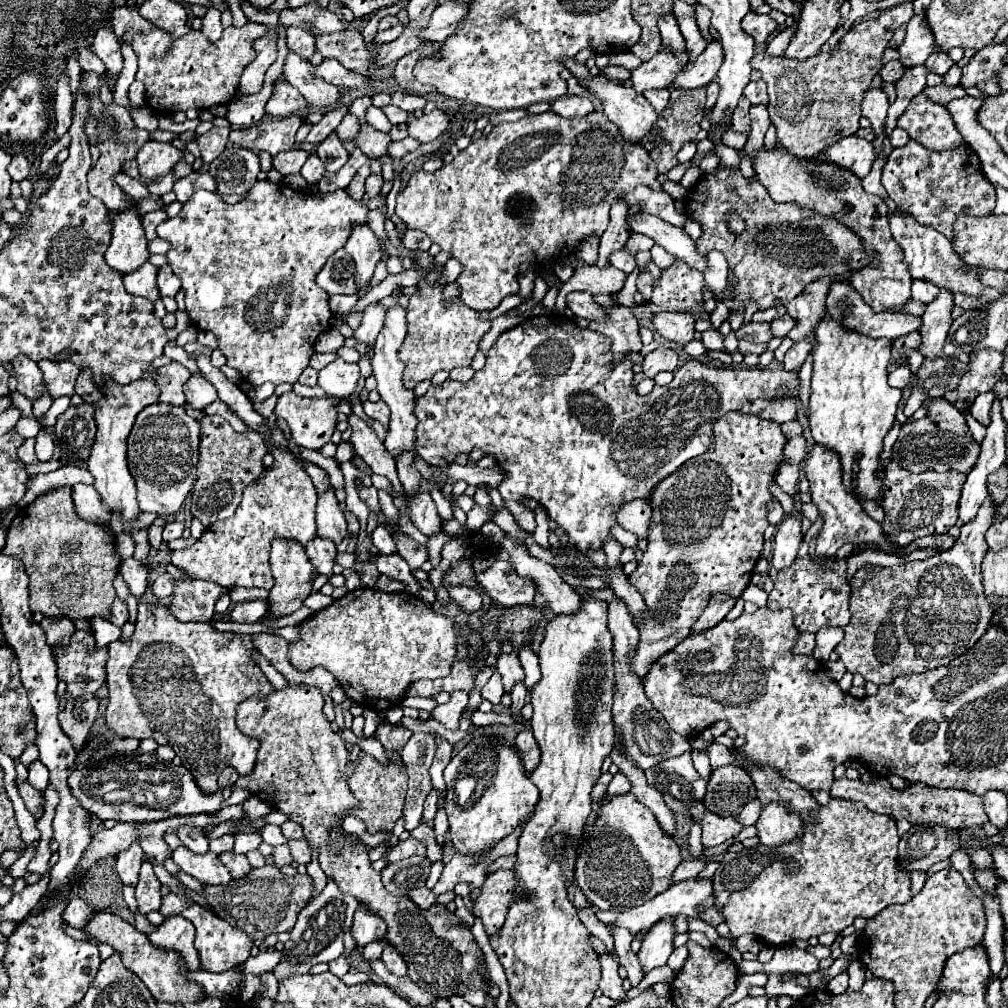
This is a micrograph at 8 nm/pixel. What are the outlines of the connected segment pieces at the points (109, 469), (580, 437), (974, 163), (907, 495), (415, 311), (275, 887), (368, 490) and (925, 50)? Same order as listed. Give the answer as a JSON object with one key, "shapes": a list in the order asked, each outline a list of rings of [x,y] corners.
{"shapes":[[[[106,382],[102,386],[104,398],[102,402],[96,402],[96,442],[92,446],[92,454],[88,458],[88,470],[94,476],[94,488],[102,498],[102,504],[110,510],[110,514],[118,514],[122,524],[134,524],[138,516],[142,514],[138,502],[136,502],[136,482],[128,470],[126,462],[126,438],[132,430],[132,424],[136,420],[136,414],[158,402],[158,386],[156,382],[132,382],[126,386],[118,386],[116,382]]],[[[544,314],[536,318],[528,318],[522,324],[502,332],[494,346],[488,350],[488,360],[482,370],[474,374],[472,380],[468,382],[456,382],[448,378],[440,386],[430,386],[428,392],[416,400],[416,410],[414,414],[418,416],[418,426],[416,426],[416,442],[418,442],[418,454],[430,464],[430,466],[444,466],[446,462],[452,462],[460,452],[472,452],[474,448],[482,450],[484,454],[492,454],[498,462],[498,466],[504,470],[504,480],[498,486],[498,492],[504,500],[522,500],[522,498],[532,498],[538,504],[542,504],[548,512],[548,518],[556,522],[564,534],[568,536],[570,546],[574,548],[574,566],[570,568],[572,572],[580,574],[590,574],[598,570],[594,562],[590,560],[588,552],[602,550],[604,542],[612,538],[610,528],[618,524],[616,512],[624,502],[632,502],[636,498],[644,498],[650,502],[654,488],[662,482],[662,478],[668,478],[672,472],[676,472],[684,462],[690,458],[696,458],[708,450],[714,448],[714,432],[712,426],[714,422],[724,416],[730,410],[746,410],[750,414],[758,414],[760,418],[768,418],[774,422],[790,422],[796,420],[796,412],[800,406],[800,376],[798,372],[788,372],[788,370],[772,370],[772,368],[716,368],[710,364],[702,364],[698,360],[688,360],[680,370],[676,370],[674,380],[668,386],[654,386],[654,390],[646,396],[640,396],[634,386],[634,372],[630,360],[624,360],[616,368],[608,368],[612,354],[610,354],[610,340],[604,334],[592,332],[592,330],[580,330],[574,320],[562,316],[562,314]]],[[[908,140],[906,146],[894,148],[882,170],[882,184],[896,206],[916,218],[918,224],[930,226],[954,240],[954,222],[958,216],[986,216],[992,212],[996,194],[994,186],[982,174],[978,154],[962,142],[944,152],[930,150],[918,140]]],[[[896,462],[886,466],[886,494],[884,494],[884,512],[886,520],[882,524],[884,532],[896,546],[906,546],[914,538],[944,534],[958,520],[958,502],[962,494],[962,484],[966,482],[964,472],[920,472],[912,474],[906,468],[900,468]]],[[[442,268],[430,270],[430,274],[418,282],[418,292],[410,296],[408,308],[406,308],[406,324],[408,324],[408,334],[402,342],[402,348],[398,352],[400,360],[406,364],[402,384],[406,388],[414,388],[418,382],[432,378],[436,372],[446,370],[450,372],[452,368],[458,366],[470,366],[480,338],[490,330],[488,320],[480,320],[474,310],[462,304],[460,298],[454,302],[444,302],[442,300],[442,284],[438,282],[438,274]]],[[[260,866],[252,868],[244,880],[232,880],[228,888],[206,886],[206,900],[222,920],[242,928],[252,940],[262,940],[270,934],[290,932],[298,910],[310,900],[312,890],[314,884],[308,874],[286,876],[276,866]]],[[[366,484],[362,490],[358,490],[358,494],[360,494],[360,498],[366,502],[366,506],[370,506],[372,510],[378,512],[380,524],[384,524],[384,514],[382,514],[382,510],[380,510],[380,506],[378,506],[378,490],[376,490],[374,486]]],[[[912,16],[912,20],[908,22],[906,38],[904,38],[902,46],[898,48],[900,62],[906,68],[924,64],[926,58],[932,54],[932,50],[934,50],[934,36],[930,32],[926,18],[924,16]]]]}

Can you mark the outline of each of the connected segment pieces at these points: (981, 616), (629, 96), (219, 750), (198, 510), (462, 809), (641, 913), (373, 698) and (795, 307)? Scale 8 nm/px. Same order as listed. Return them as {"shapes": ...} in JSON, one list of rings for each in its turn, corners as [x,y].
{"shapes":[[[[988,496],[980,506],[976,518],[972,518],[962,526],[960,540],[952,548],[942,550],[940,554],[934,554],[924,560],[888,566],[888,568],[864,566],[854,574],[850,582],[852,618],[850,624],[844,628],[842,642],[834,648],[850,672],[860,672],[868,682],[886,684],[892,682],[892,678],[896,678],[898,674],[926,672],[936,666],[944,666],[978,642],[978,638],[990,626],[990,618],[992,618],[992,608],[982,586],[980,564],[988,552],[984,534],[992,522],[994,510],[996,510],[996,502]]],[[[566,60],[566,68],[568,68],[576,78],[586,78],[586,80],[588,80],[586,88],[588,88],[590,92],[594,92],[594,94],[604,102],[604,114],[608,116],[608,120],[612,120],[612,122],[618,126],[618,130],[620,130],[620,134],[622,134],[622,138],[624,138],[626,142],[640,144],[640,140],[646,138],[646,136],[656,128],[658,114],[654,112],[654,108],[650,106],[650,102],[648,102],[642,94],[636,94],[636,92],[634,92],[634,88],[626,88],[626,86],[622,86],[622,84],[618,84],[618,82],[612,82],[612,80],[604,78],[604,76],[590,78],[588,68],[582,66],[582,64],[576,64],[574,60]]],[[[148,580],[146,592],[138,598],[138,618],[136,618],[136,630],[134,630],[134,634],[132,634],[130,640],[126,640],[126,642],[116,640],[116,642],[112,642],[112,644],[108,646],[108,650],[110,650],[110,654],[108,654],[108,664],[106,664],[108,708],[106,708],[106,714],[104,714],[106,726],[108,726],[114,734],[118,734],[118,736],[122,736],[122,738],[136,738],[136,740],[152,738],[152,740],[156,740],[158,744],[168,744],[168,746],[172,746],[172,750],[176,752],[176,756],[182,758],[182,766],[186,766],[186,768],[194,774],[198,786],[202,786],[202,790],[206,790],[206,792],[214,792],[214,790],[218,788],[216,782],[218,782],[218,776],[220,776],[220,772],[224,770],[224,766],[234,766],[240,776],[250,774],[250,770],[254,768],[254,758],[256,758],[256,750],[258,750],[258,740],[254,740],[254,738],[250,738],[250,736],[246,736],[246,734],[242,734],[242,732],[238,730],[238,726],[236,726],[236,722],[234,722],[236,706],[238,706],[238,702],[242,702],[242,700],[246,700],[246,698],[250,698],[250,696],[254,696],[254,694],[266,696],[266,694],[272,690],[272,684],[268,682],[268,678],[262,674],[262,670],[260,670],[260,668],[256,666],[256,662],[250,658],[252,648],[254,648],[254,644],[252,644],[252,640],[250,640],[250,634],[220,632],[220,630],[216,630],[210,622],[180,622],[180,620],[172,614],[172,610],[170,610],[168,606],[162,606],[162,604],[160,604],[160,600],[158,600],[158,598],[154,596],[154,592],[152,592],[152,582]]],[[[206,416],[202,422],[202,450],[198,464],[198,482],[192,490],[192,516],[198,518],[204,526],[210,526],[216,520],[230,518],[242,500],[244,488],[258,482],[266,472],[262,458],[268,454],[268,448],[258,432],[236,432],[220,416]]],[[[490,726],[468,738],[466,746],[446,766],[444,780],[448,788],[448,838],[458,852],[476,854],[492,848],[538,804],[538,788],[526,776],[520,752]]],[[[692,878],[692,880],[682,880],[672,884],[666,892],[658,894],[656,898],[652,898],[650,902],[644,902],[642,906],[624,910],[624,912],[596,912],[598,920],[604,924],[616,924],[616,926],[624,926],[628,928],[632,934],[636,934],[638,930],[648,930],[652,928],[654,922],[662,920],[664,916],[676,916],[676,914],[686,914],[690,918],[698,918],[700,914],[700,906],[712,896],[712,878]]],[[[358,588],[348,592],[344,598],[334,600],[332,606],[312,614],[300,624],[302,640],[290,644],[290,662],[298,670],[310,670],[314,666],[324,666],[330,670],[348,698],[370,710],[386,710],[404,698],[410,682],[420,678],[442,678],[450,674],[452,662],[456,658],[456,638],[452,632],[452,618],[436,614],[430,604],[412,596],[408,592],[388,594],[378,588]]],[[[822,278],[816,280],[812,284],[808,284],[798,298],[794,298],[792,302],[776,302],[774,306],[784,306],[786,312],[794,318],[796,326],[788,332],[788,336],[792,338],[792,342],[802,340],[804,336],[812,334],[818,320],[824,316],[824,300],[826,300],[826,290],[830,286],[830,278]]]]}

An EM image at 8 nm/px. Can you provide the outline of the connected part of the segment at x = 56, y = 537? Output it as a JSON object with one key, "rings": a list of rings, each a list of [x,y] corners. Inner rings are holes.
{"rings":[[[56,488],[48,494],[38,496],[28,506],[20,508],[20,512],[16,514],[16,518],[8,528],[6,546],[2,552],[18,558],[24,564],[26,574],[30,578],[28,592],[32,612],[42,612],[46,618],[70,618],[70,620],[80,618],[90,620],[94,616],[100,616],[104,620],[110,618],[110,604],[116,598],[112,578],[120,566],[120,558],[114,554],[114,534],[110,532],[108,526],[88,524],[76,514],[70,488]]]}

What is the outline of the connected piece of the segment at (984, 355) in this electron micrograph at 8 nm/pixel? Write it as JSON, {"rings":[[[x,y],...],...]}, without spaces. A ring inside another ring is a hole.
{"rings":[[[980,350],[978,354],[970,356],[970,364],[968,364],[968,372],[962,376],[962,382],[956,386],[956,390],[948,392],[944,398],[954,404],[958,400],[966,402],[968,406],[972,406],[974,398],[980,392],[992,390],[994,384],[1002,378],[1002,352],[994,352],[994,350]]]}

